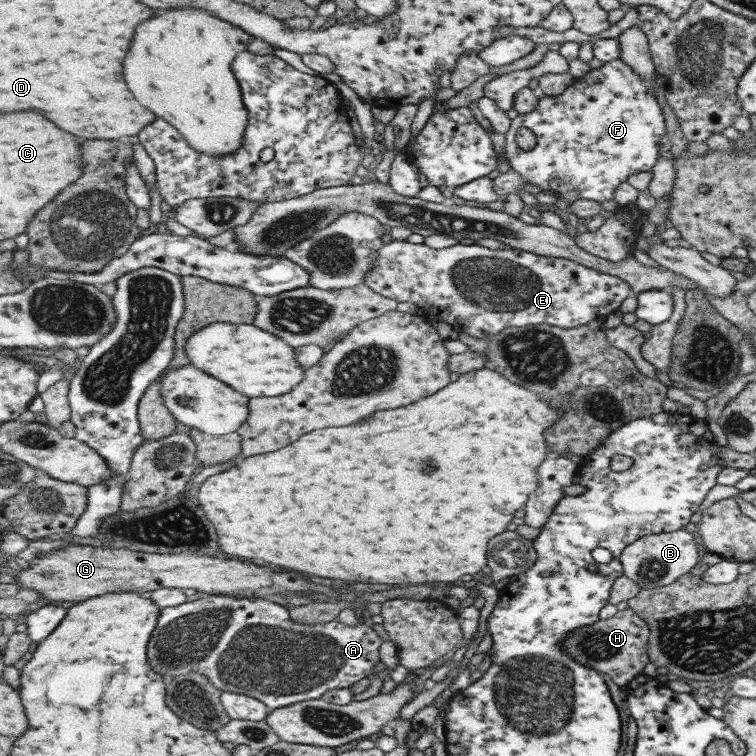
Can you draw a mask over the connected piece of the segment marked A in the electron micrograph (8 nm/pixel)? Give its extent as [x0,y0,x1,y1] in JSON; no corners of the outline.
[148,595,383,710]

